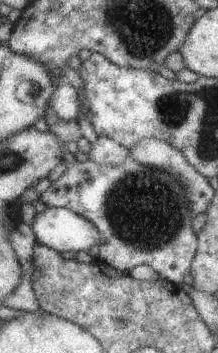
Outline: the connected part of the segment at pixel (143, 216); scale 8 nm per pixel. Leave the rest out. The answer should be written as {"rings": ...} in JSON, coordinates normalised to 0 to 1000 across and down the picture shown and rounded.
{"rings":[[[606,448],[537,470],[472,470],[417,450],[394,459],[339,456],[312,479],[243,513],[179,558],[216,586],[280,586],[344,601],[436,635],[463,663],[454,734],[523,762],[587,771],[601,759],[665,748],[725,773],[729,788],[830,807],[849,776],[867,773],[876,737],[904,714],[904,666],[876,646],[890,618],[867,595],[867,572],[830,516],[784,493],[734,487],[720,476],[656,470]]]}

